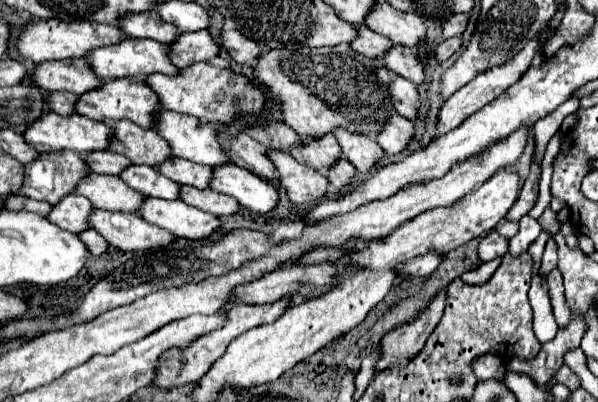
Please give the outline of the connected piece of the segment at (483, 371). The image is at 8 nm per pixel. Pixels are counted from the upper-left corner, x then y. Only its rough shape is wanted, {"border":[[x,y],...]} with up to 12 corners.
{"border":[[497,355],[475,359],[477,379],[503,383],[505,363]]}

